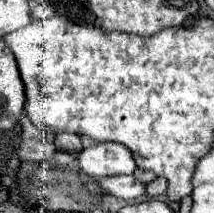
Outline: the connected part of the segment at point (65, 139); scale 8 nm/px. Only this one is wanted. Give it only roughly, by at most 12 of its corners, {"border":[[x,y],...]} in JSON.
{"border":[[59,133],[55,147],[69,153],[83,151],[81,137]]}

